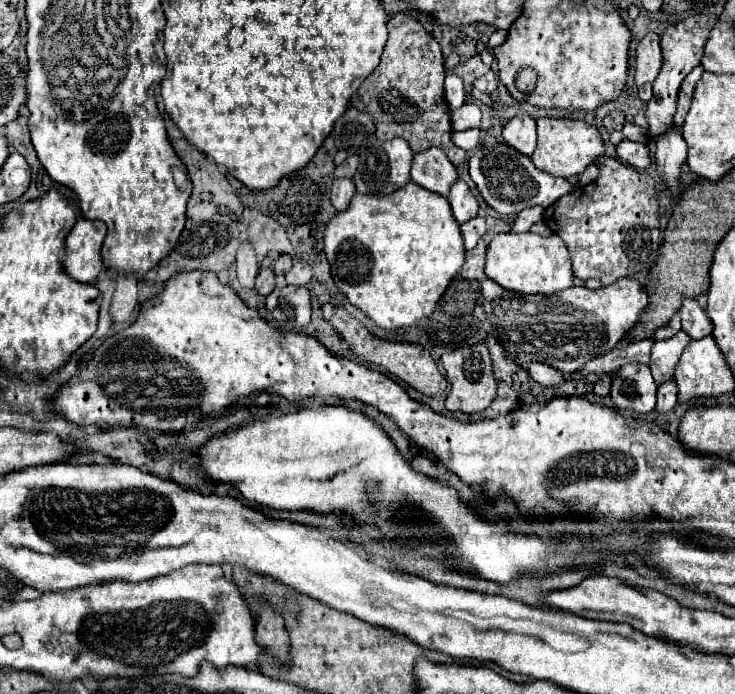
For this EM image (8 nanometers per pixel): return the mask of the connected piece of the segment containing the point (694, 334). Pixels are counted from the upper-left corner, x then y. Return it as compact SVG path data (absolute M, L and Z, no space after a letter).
M684 299L678 313L680 313L680 319L682 319L682 329L692 339L702 339L702 337L712 333L712 321L708 319L706 311L698 305L696 299Z

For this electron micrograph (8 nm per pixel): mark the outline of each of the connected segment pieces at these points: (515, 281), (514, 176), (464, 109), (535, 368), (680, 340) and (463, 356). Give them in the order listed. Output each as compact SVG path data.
M494 233L488 245L488 257L484 273L488 279L504 289L518 293L542 293L552 295L572 287L572 261L570 253L560 237L540 237L536 233Z
M488 133L486 141L468 159L468 167L470 167L470 177L476 183L480 195L494 211L498 211L502 215L512 215L512 213L520 213L522 209L532 207L532 205L540 205L546 209L546 207L554 205L562 195L572 191L572 187L566 179L540 171L532 163L530 157L522 155L520 151L516 151L514 147L510 147L504 141L498 141L492 135L494 133Z
M466 103L460 109L452 111L452 129L456 131L480 127L480 121L482 121L482 111L474 103Z
M530 363L530 365L528 365L528 373L530 373L530 377L532 377L536 383L540 383L540 385L546 385L546 387L564 383L564 377L562 377L562 373L560 373L558 369L552 369L550 365Z
M680 331L666 341L657 341L653 344L650 369L652 369L652 377L656 383L664 383L674 377L672 375L674 367L680 359L680 353L688 345L688 341L690 341L690 337L684 331Z
M468 345L456 351L444 353L444 369L446 379L452 383L450 395L446 399L448 411L462 411L462 413L480 413L484 411L492 399L496 397L496 379L492 375L492 359L484 345Z

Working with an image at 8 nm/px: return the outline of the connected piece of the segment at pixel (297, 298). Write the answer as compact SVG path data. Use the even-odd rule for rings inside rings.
M276 287L266 297L266 309L288 331L300 331L310 323L310 293L306 287Z

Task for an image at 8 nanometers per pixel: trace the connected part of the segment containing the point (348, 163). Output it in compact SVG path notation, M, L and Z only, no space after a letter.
M350 155L342 165L336 167L334 177L336 177L336 179L352 179L356 167L358 167L358 155Z

